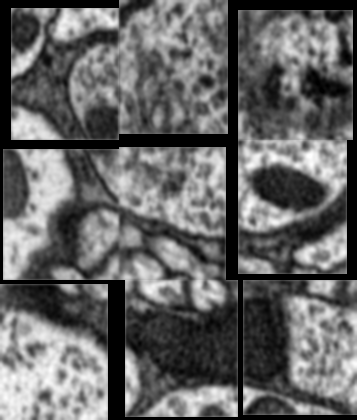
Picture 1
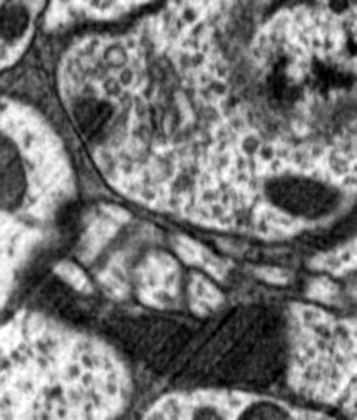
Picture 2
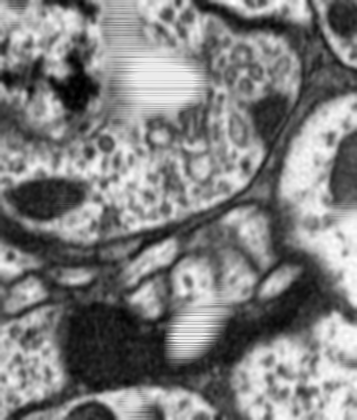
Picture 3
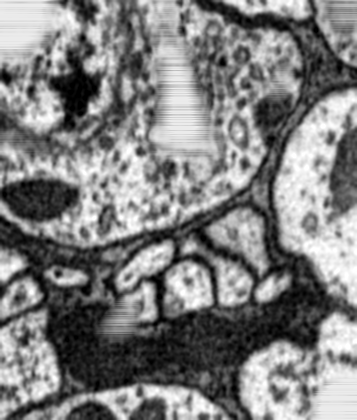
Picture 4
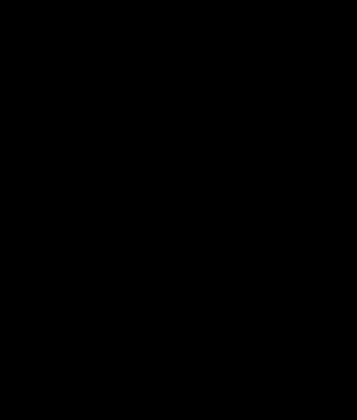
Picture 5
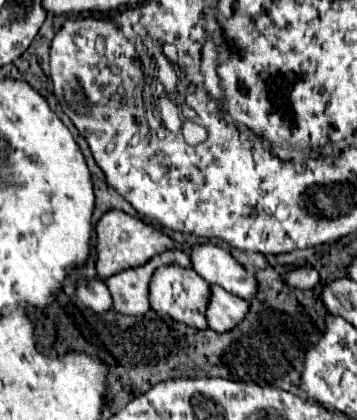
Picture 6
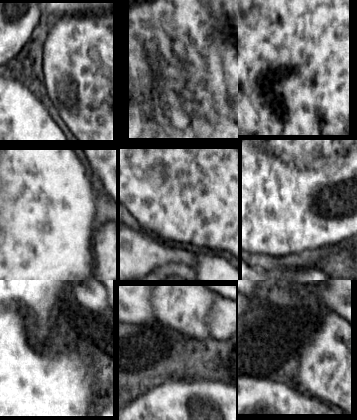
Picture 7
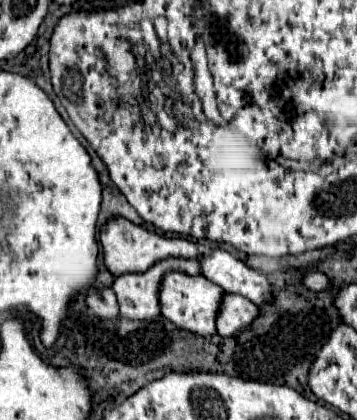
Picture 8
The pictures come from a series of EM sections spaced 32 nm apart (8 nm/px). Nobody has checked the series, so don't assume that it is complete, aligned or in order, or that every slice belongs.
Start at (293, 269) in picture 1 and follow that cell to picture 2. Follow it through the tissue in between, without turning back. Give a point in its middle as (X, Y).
(320, 289)

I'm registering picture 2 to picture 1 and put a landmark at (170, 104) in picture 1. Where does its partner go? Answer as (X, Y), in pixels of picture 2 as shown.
(181, 110)

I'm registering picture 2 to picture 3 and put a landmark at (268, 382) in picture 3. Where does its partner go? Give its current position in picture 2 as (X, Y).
(88, 382)

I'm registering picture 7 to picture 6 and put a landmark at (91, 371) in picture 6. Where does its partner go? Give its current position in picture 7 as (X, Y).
(84, 366)

